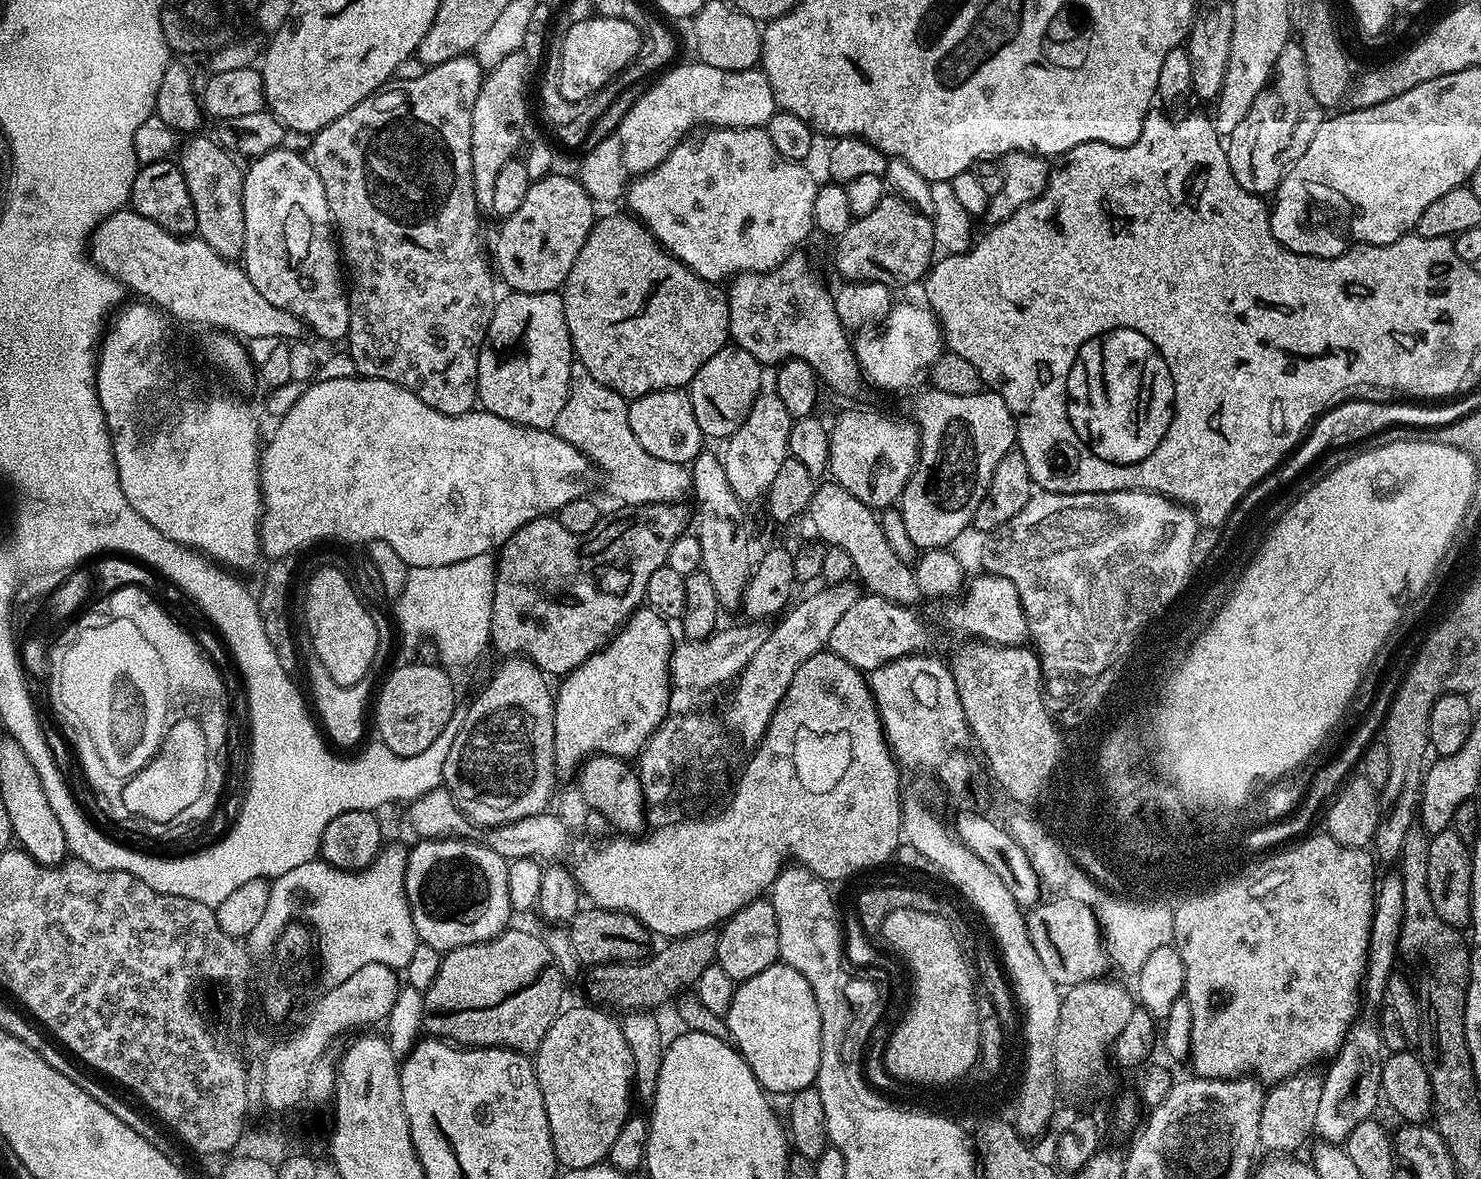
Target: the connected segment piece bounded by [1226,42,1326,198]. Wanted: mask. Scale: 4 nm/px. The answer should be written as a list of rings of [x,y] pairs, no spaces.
[[[1289,42],[1282,46],[1282,54],[1278,54],[1278,62],[1274,62],[1272,76],[1258,98],[1254,98],[1250,114],[1246,114],[1234,129],[1234,134],[1227,137],[1230,170],[1238,186],[1261,198],[1267,197],[1267,192],[1268,195],[1275,193],[1294,162],[1306,154],[1306,146],[1310,146],[1314,134],[1318,134],[1318,126],[1325,119],[1325,113],[1310,92],[1303,46],[1300,42]]]

